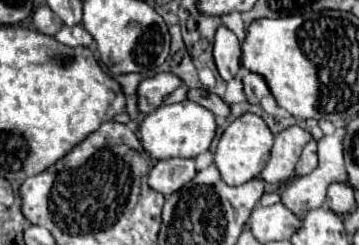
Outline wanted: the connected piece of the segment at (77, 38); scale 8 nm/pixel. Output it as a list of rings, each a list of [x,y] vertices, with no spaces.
[[[62,26],[54,38],[66,46],[90,46],[92,42],[92,36],[82,26]]]

